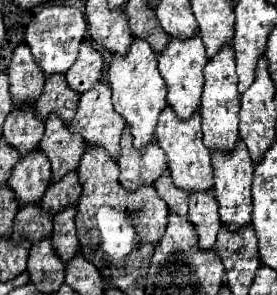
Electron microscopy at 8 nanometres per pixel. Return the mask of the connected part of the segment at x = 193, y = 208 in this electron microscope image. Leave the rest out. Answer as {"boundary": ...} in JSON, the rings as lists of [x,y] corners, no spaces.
{"boundary":[[[213,190],[193,192],[189,196],[189,222],[195,226],[197,236],[199,236],[197,246],[201,250],[213,250],[217,232],[221,228],[219,204],[213,196]]]}

